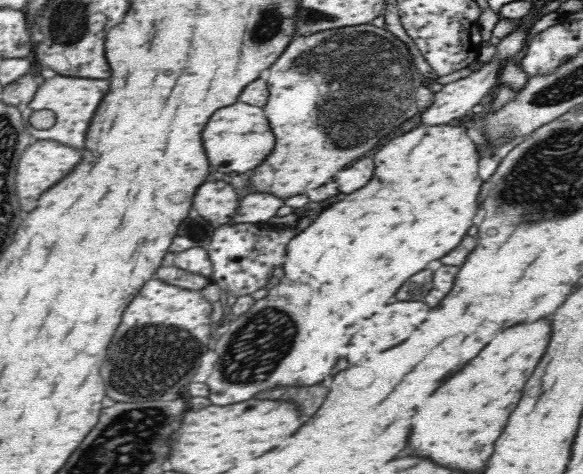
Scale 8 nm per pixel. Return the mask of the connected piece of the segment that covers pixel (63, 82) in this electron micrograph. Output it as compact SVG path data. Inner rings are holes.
M54 76L54 78L44 79L36 91L36 96L32 98L32 102L28 102L20 106L24 124L28 128L28 132L36 138L36 140L60 140L66 146L74 146L74 148L82 148L84 146L84 128L90 126L90 120L100 104L100 100L104 98L104 94L108 92L108 82L106 80L80 80L80 78L68 78L68 76ZM44 106L52 106L50 110L56 114L56 124L48 130L36 130L30 126L28 118L32 112L36 110L44 110Z

